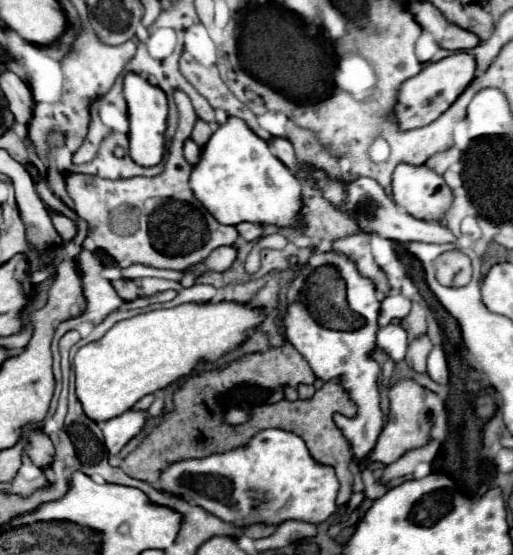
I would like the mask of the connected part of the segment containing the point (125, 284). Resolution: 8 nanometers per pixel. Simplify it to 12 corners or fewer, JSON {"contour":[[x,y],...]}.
{"contour":[[131,279],[111,281],[123,301],[139,297],[139,287]]}

